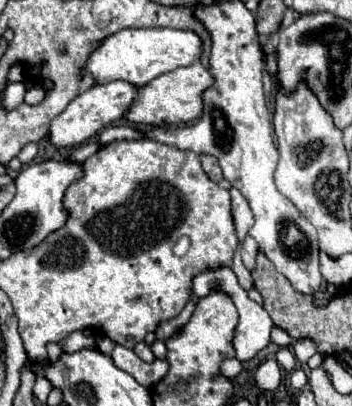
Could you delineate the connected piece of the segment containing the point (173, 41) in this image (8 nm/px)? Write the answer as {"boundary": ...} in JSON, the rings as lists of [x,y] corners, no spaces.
{"boundary":[[[127,28],[101,42],[87,60],[85,72],[91,72],[99,84],[125,80],[137,84],[139,88],[151,82],[153,78],[171,72],[175,68],[191,66],[201,56],[201,38],[193,30],[175,30],[175,28]]]}

